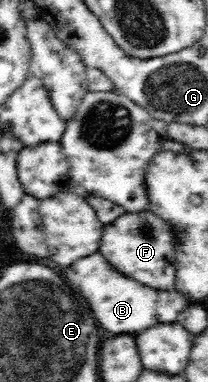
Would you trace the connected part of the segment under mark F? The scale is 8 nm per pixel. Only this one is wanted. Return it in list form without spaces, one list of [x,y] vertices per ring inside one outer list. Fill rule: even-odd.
[[[150,210],[126,213],[112,221],[104,229],[98,253],[104,255],[114,270],[144,283],[148,288],[175,289],[176,269],[172,261],[175,254],[175,233],[172,232],[172,225]]]

